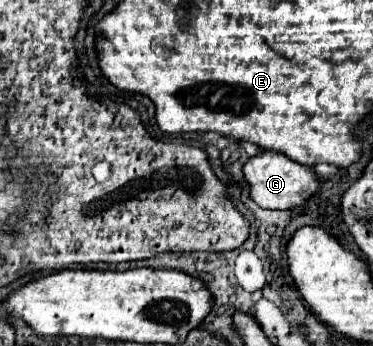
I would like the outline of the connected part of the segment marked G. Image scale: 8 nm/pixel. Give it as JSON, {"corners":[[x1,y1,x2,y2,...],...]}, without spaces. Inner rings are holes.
{"corners":[[264,150,256,156,252,156,244,166,242,166,244,180,248,182,250,188,250,198,260,206,260,208,270,208,270,210,288,210,294,206,300,206,308,200,310,194,318,190,318,178,312,168,302,166,288,156,280,152,270,152]]}

